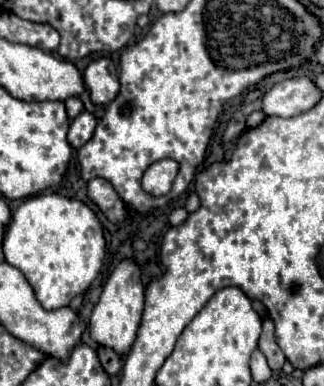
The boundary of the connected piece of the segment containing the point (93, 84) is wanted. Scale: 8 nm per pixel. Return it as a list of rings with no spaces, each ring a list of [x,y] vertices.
[[[99,57],[91,61],[83,73],[83,79],[95,105],[107,105],[119,93],[117,67],[111,57]]]

